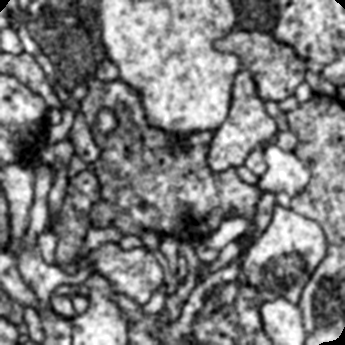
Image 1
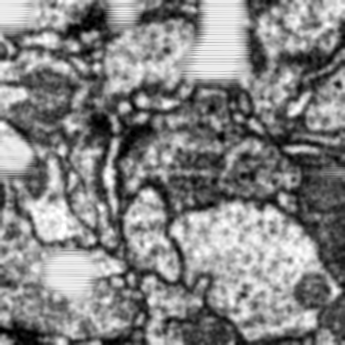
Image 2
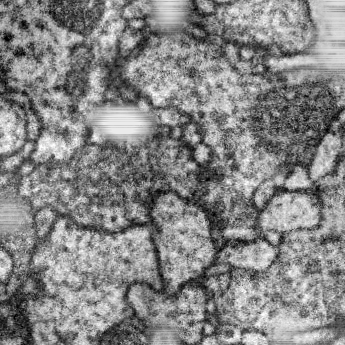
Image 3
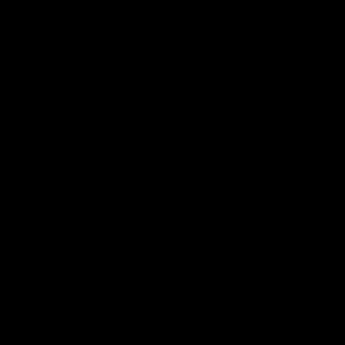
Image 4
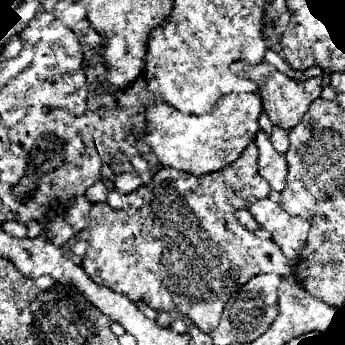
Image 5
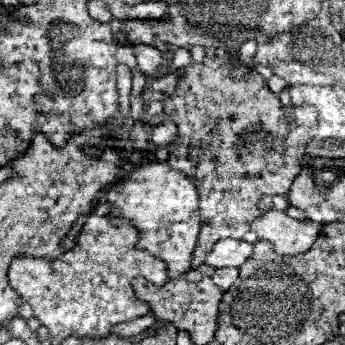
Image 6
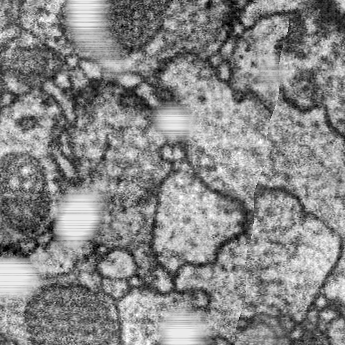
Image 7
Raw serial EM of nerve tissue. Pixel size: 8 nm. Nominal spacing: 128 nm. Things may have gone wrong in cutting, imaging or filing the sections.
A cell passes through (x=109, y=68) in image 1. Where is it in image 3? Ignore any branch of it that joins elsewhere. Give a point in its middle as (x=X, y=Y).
(x=44, y=219)

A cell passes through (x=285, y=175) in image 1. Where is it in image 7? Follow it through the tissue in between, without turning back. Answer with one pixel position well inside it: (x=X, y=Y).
(x=119, y=263)

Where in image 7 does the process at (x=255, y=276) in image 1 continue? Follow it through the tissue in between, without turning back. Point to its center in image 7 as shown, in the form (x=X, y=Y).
(x=59, y=257)

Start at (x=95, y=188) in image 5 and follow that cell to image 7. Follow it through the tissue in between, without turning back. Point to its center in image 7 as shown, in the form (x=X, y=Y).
(x=146, y=92)

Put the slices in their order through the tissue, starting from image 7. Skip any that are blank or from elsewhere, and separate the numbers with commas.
7, 6, 5, 3, 2, 1

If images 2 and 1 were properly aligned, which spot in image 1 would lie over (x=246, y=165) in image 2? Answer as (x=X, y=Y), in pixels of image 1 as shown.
(x=114, y=118)

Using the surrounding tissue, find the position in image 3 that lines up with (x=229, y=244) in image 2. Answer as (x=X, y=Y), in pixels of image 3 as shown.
(x=109, y=256)

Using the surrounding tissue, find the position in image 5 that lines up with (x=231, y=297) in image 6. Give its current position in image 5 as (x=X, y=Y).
(x=302, y=135)

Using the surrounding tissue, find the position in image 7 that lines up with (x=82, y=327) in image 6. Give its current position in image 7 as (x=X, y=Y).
(x=265, y=314)

